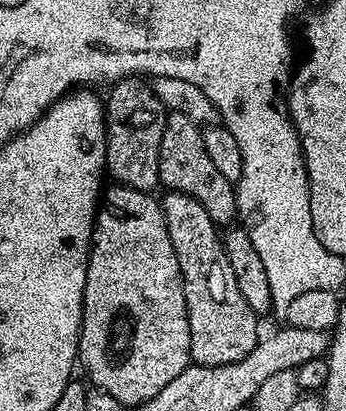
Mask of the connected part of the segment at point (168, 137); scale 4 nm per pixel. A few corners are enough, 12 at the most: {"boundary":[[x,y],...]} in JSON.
{"boundary":[[170,112],[159,143],[161,185],[237,217],[237,190],[215,168],[204,132]]}

